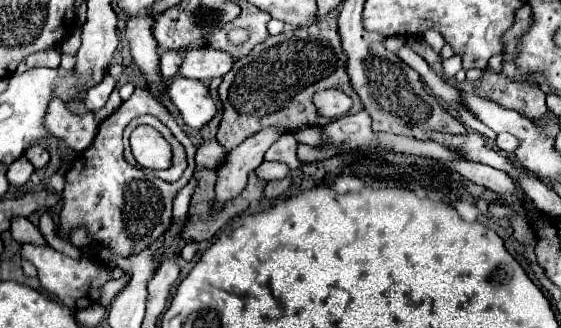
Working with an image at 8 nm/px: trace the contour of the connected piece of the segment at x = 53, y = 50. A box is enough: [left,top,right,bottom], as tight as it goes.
[16,47,60,73]

